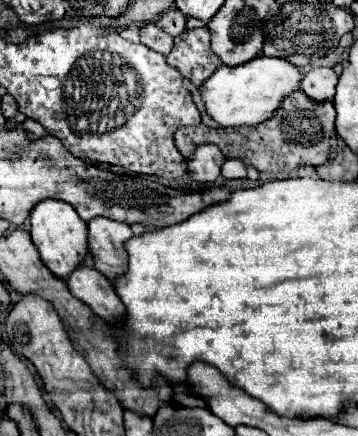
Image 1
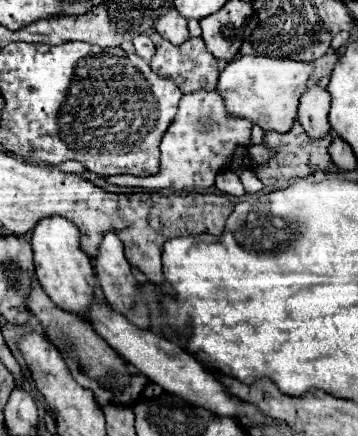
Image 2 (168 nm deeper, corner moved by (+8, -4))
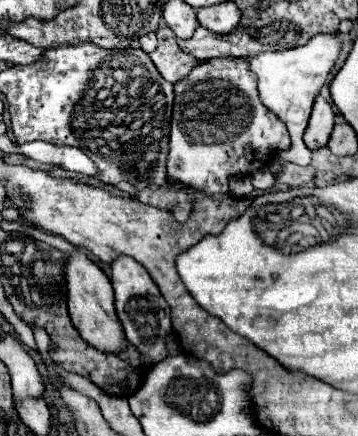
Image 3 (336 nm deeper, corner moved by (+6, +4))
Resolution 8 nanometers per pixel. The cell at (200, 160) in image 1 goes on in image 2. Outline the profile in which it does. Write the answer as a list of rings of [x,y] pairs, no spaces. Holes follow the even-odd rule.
[[[194,92],[184,94],[176,120],[162,138],[162,162],[160,172],[152,180],[152,188],[166,188],[172,192],[198,192],[214,186],[216,174],[226,168],[232,152],[238,144],[246,146],[250,140],[252,122],[228,116],[220,94],[216,92]]]

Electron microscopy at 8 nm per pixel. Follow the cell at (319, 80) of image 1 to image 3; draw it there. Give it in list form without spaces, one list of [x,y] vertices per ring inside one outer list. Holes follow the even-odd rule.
[[[318,96],[312,108],[312,116],[308,122],[308,128],[304,132],[304,144],[306,148],[314,150],[314,148],[322,148],[328,144],[328,138],[332,134],[334,128],[334,112],[330,110],[328,102]]]

